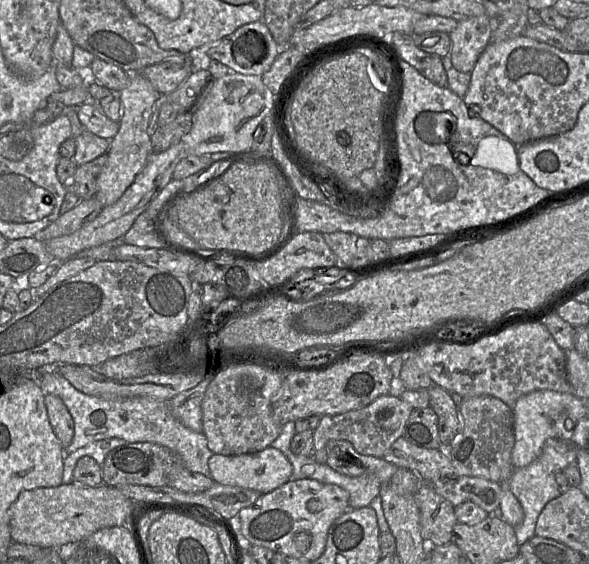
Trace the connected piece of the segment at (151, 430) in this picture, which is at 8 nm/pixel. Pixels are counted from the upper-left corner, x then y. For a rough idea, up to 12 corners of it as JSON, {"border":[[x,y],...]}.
{"border":[[55,367],[35,372],[74,421],[65,456],[119,438],[150,442],[210,477],[204,433],[169,403],[104,399],[77,390]]}

